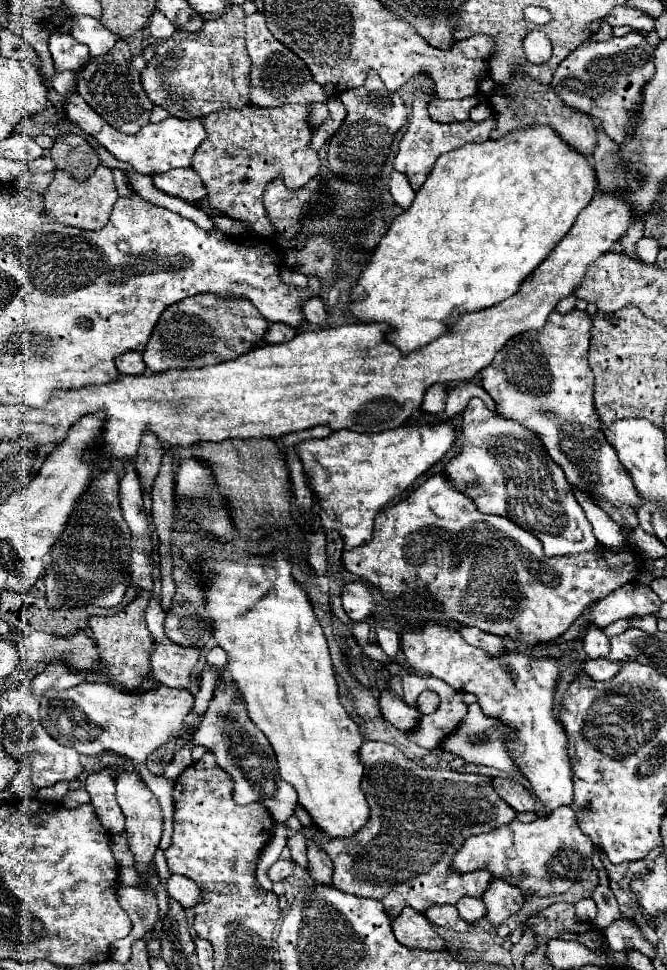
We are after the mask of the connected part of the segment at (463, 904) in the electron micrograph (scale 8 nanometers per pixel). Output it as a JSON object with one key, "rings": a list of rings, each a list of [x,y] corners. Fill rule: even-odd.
{"rings":[[[464,897],[456,903],[456,909],[460,911],[460,917],[466,921],[466,923],[476,923],[484,917],[484,903],[482,899],[476,899],[476,897]]]}

